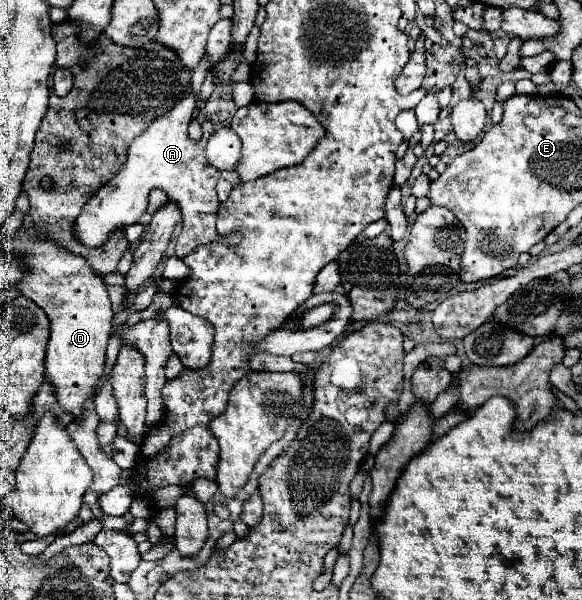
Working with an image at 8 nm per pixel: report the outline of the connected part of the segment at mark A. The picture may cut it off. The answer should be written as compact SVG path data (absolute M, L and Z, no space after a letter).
M187 95L171 113L157 117L129 147L129 157L123 169L103 185L81 209L75 225L73 237L85 247L101 247L109 241L115 231L125 231L129 225L139 223L139 217L147 209L147 195L151 189L164 185L164 191L175 201L182 213L181 235L178 236L175 255L187 256L195 247L218 241L227 245L237 245L242 240L239 232L221 237L216 231L219 199L216 192L219 171L211 169L201 143L193 143L187 137L187 127L191 113L195 109L195 97Z

